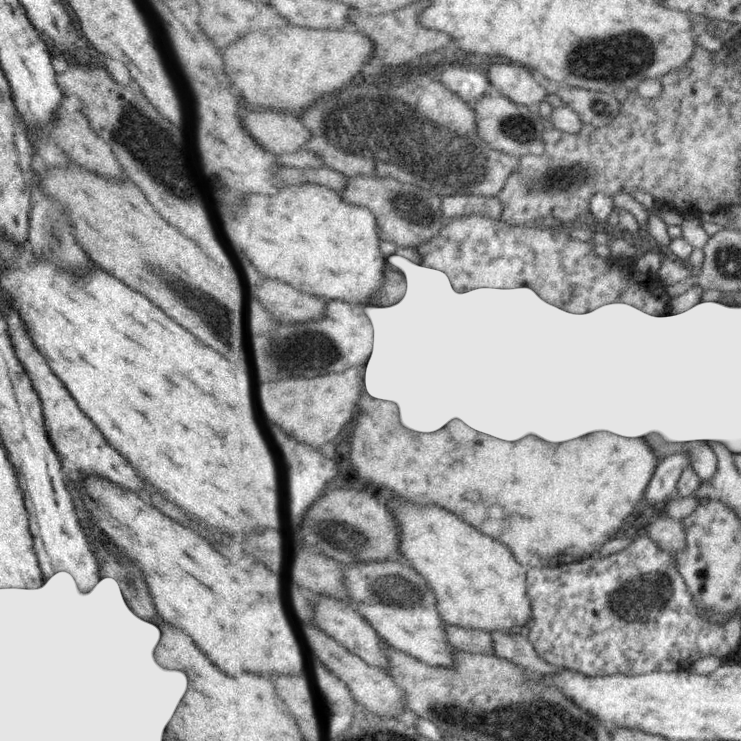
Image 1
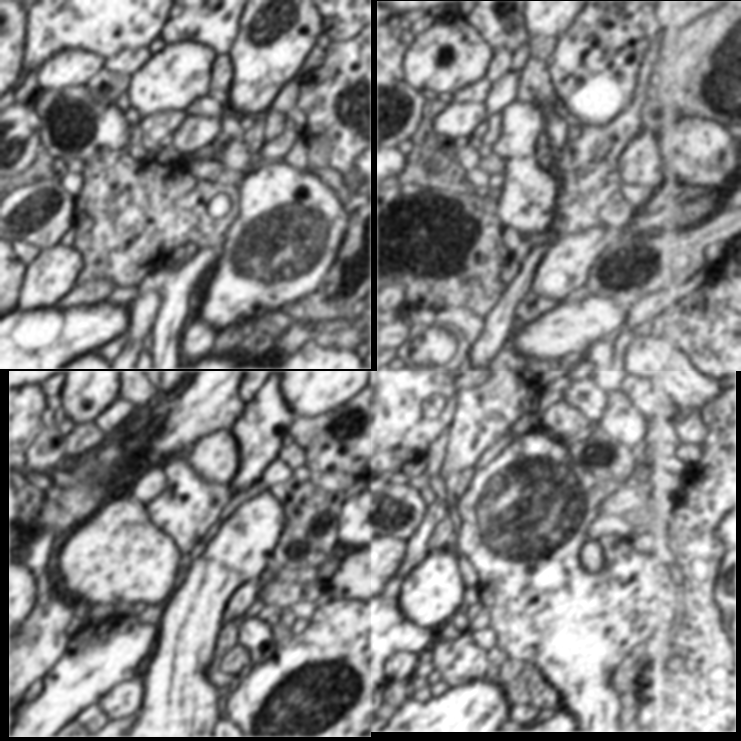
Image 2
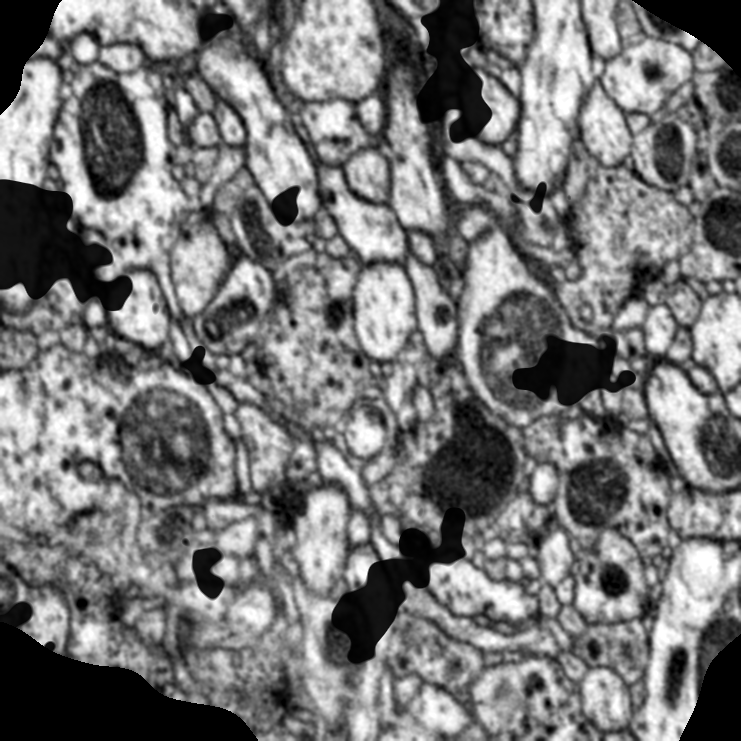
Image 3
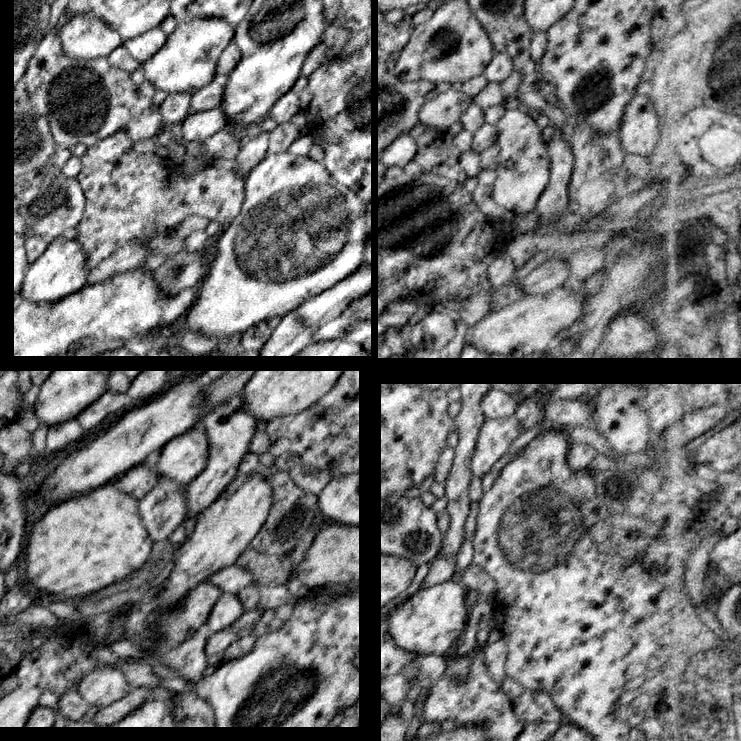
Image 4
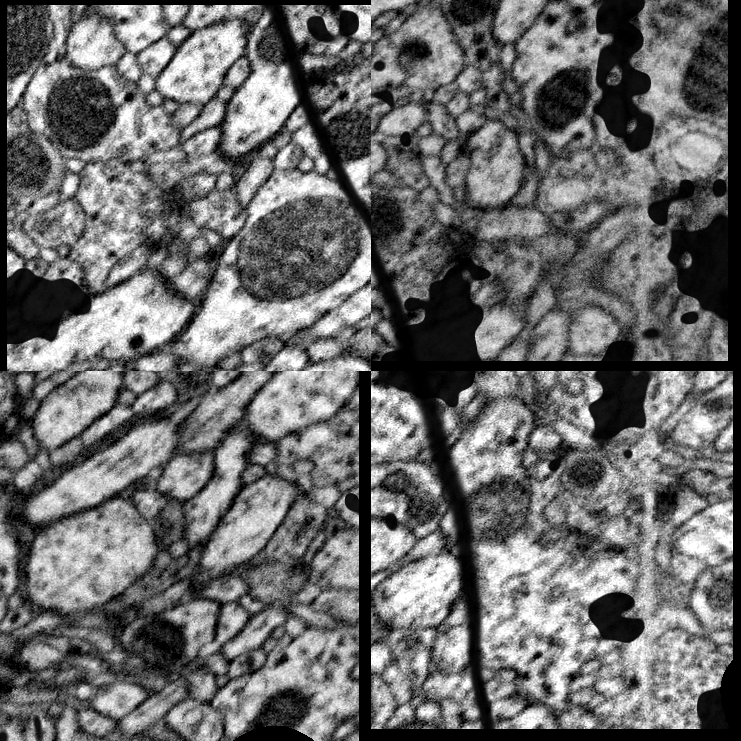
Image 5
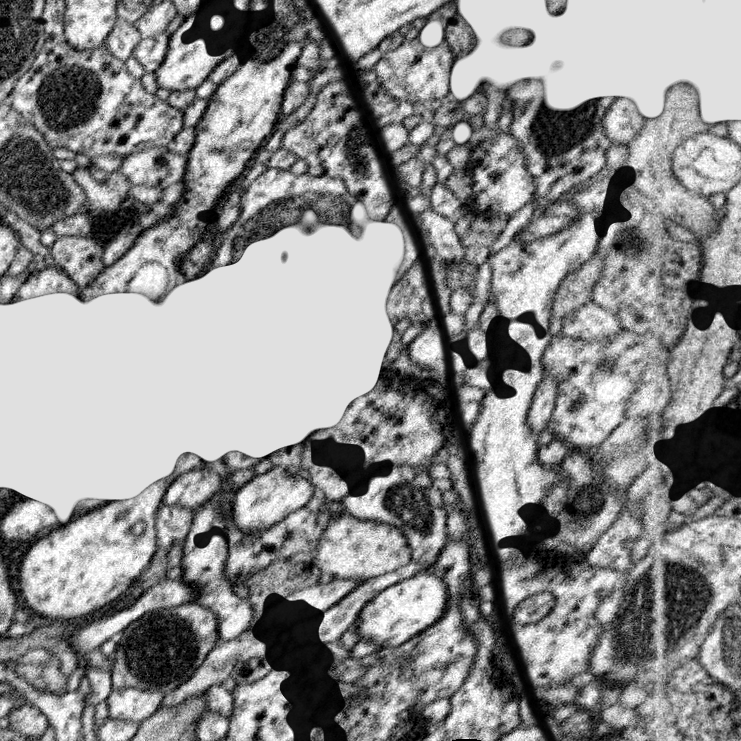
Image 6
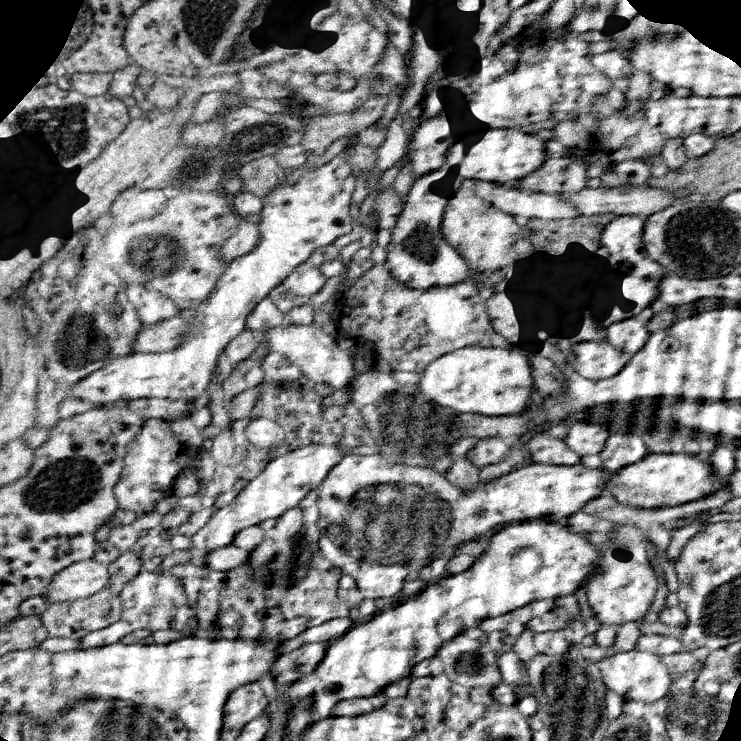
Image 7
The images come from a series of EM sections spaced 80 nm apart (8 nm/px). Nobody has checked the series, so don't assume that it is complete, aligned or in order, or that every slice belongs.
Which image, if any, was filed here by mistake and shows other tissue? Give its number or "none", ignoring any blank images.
1

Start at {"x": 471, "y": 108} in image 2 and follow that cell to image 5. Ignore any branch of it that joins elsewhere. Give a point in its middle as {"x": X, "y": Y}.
{"x": 403, "y": 121}

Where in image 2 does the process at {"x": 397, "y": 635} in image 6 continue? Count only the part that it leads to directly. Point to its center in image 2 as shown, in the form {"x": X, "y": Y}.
{"x": 433, "y": 590}

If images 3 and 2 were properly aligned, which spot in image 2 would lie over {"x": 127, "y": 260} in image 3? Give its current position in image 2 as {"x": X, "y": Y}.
{"x": 386, "y": 627}

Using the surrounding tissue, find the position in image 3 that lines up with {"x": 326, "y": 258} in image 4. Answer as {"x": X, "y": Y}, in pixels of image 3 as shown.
{"x": 484, "y": 367}

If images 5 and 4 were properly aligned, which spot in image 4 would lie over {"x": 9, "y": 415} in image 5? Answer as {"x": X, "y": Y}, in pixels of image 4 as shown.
{"x": 6, "y": 400}

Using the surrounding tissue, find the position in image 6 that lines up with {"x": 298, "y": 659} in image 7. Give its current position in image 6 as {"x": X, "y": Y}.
{"x": 300, "y": 81}

